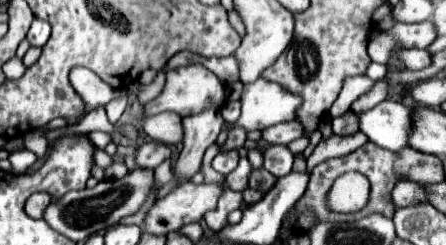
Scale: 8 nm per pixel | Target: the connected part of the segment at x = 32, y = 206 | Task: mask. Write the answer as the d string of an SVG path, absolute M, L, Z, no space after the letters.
M46 192L42 194L32 194L28 200L26 200L26 214L30 218L42 218L46 206L50 204L50 196Z

